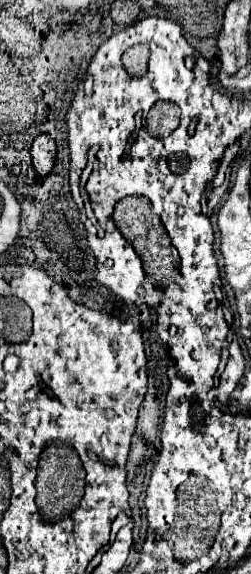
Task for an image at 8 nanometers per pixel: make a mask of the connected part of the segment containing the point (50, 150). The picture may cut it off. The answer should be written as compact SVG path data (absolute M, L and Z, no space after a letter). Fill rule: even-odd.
M42 133L32 141L30 147L30 155L32 155L32 165L36 169L38 175L48 175L50 169L54 167L54 159L56 159L56 143L50 135Z

